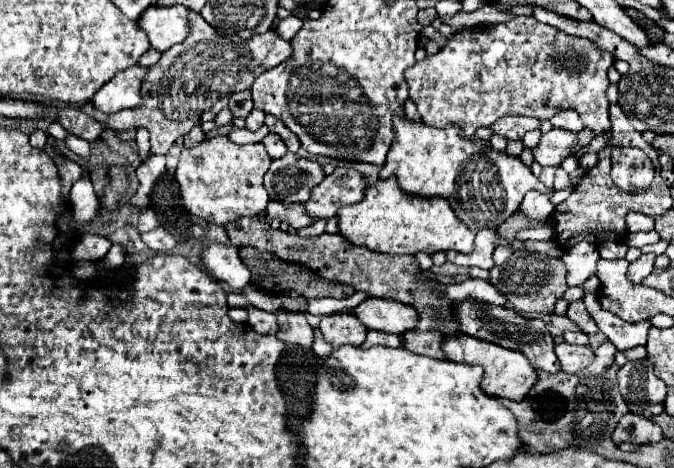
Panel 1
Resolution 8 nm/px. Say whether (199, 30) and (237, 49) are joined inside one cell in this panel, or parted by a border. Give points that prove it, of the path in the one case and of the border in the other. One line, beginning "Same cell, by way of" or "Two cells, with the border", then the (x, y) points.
Same cell, by way of (216, 39)

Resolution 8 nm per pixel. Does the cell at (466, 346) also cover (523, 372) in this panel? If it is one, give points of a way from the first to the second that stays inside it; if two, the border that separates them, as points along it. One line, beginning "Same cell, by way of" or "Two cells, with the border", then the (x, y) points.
Same cell, by way of (512, 361)

